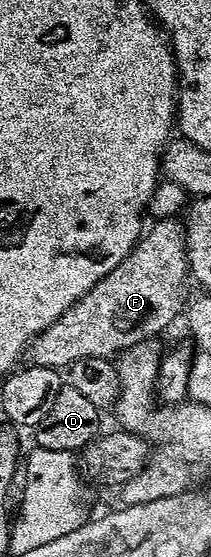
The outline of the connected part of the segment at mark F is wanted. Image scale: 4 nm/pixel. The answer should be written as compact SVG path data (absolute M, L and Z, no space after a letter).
M177 218L159 219L145 228L138 244L112 273L108 273L80 301L73 303L48 329L44 329L28 348L29 362L36 367L66 369L80 358L100 357L109 359L137 343L153 340L178 314L183 314L186 299L186 279L191 278L190 262L186 256L186 228Z

